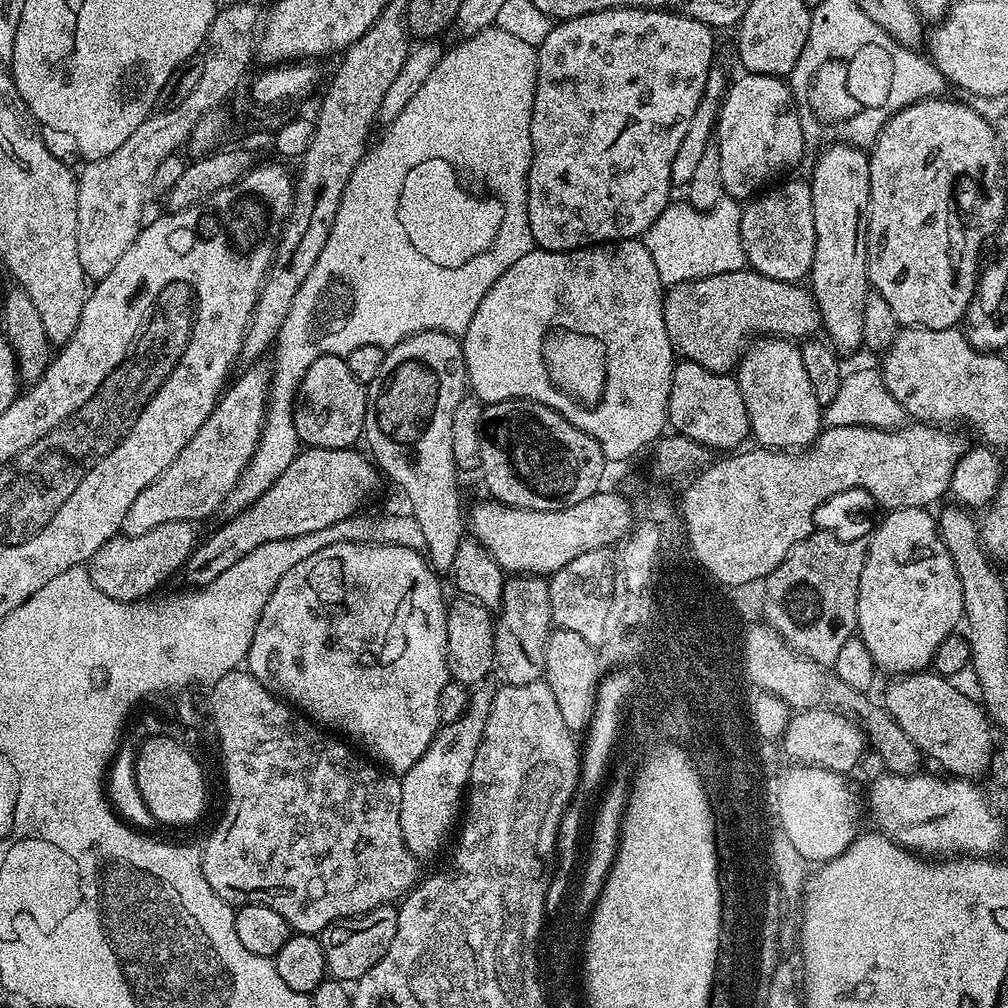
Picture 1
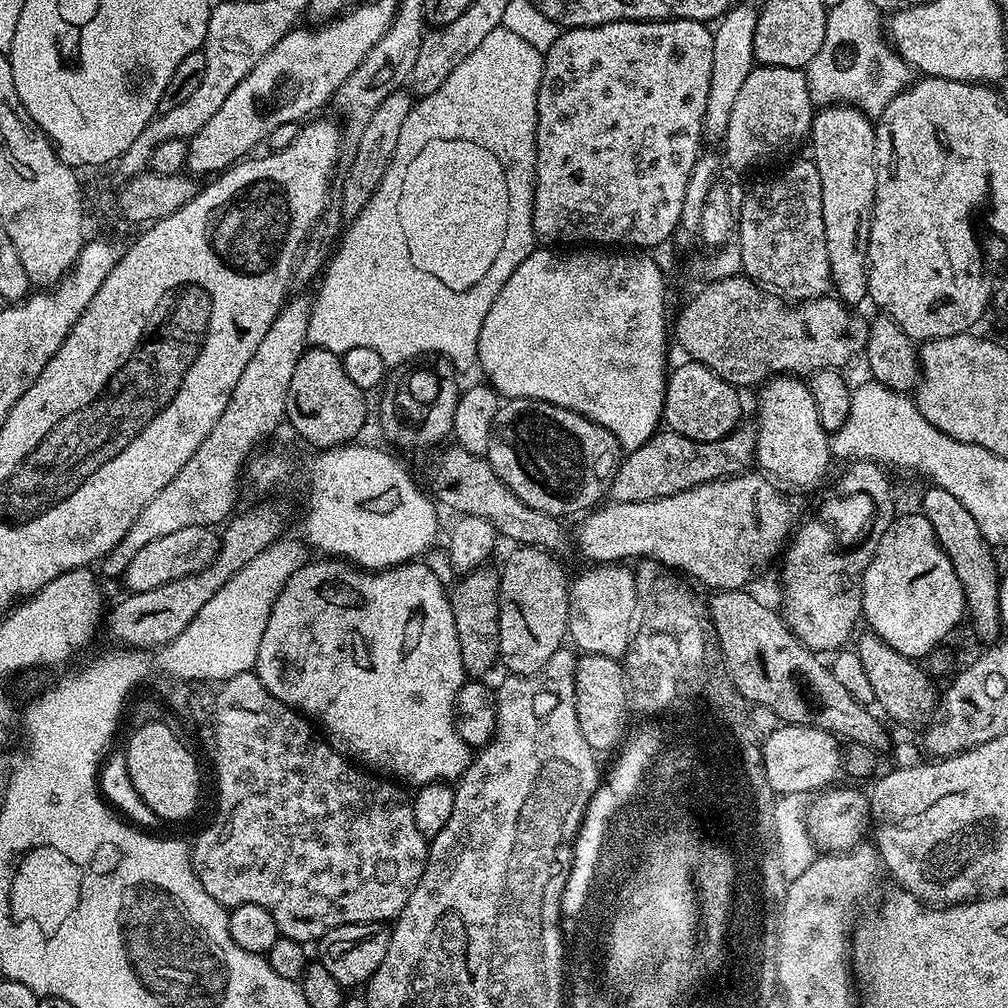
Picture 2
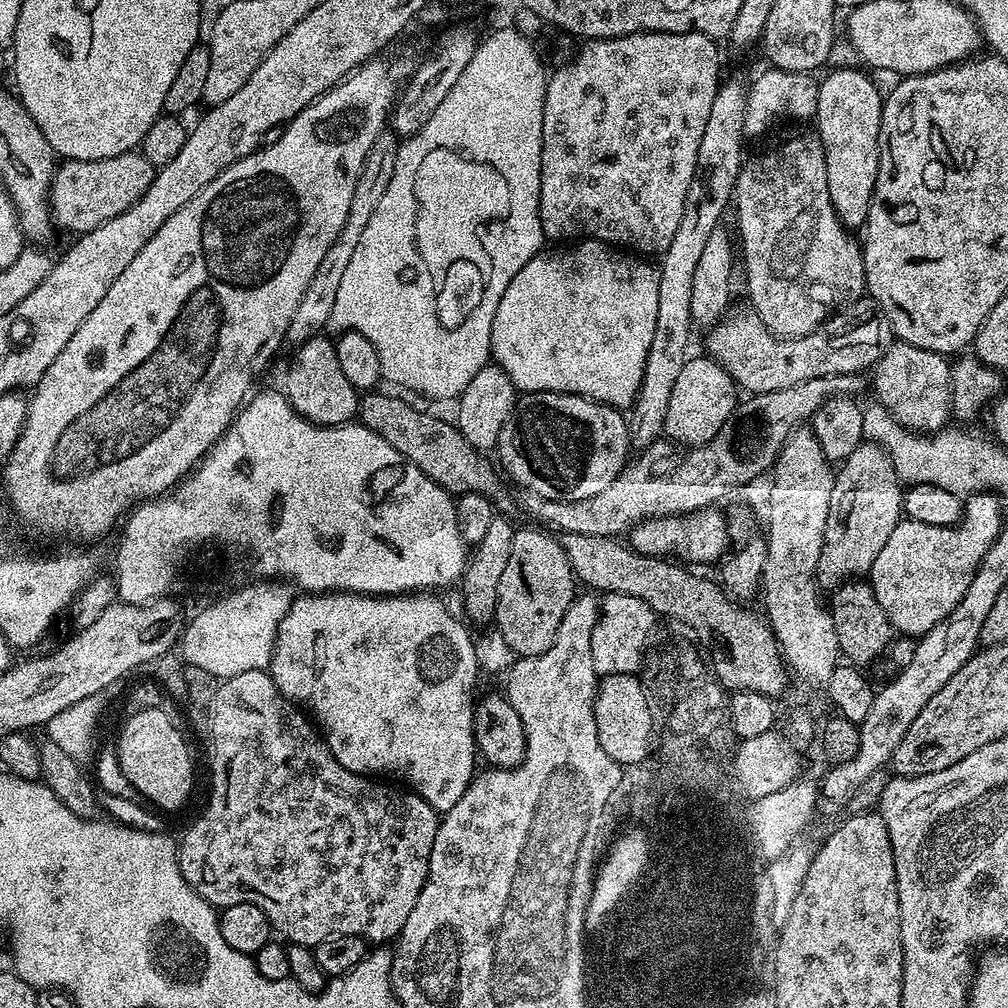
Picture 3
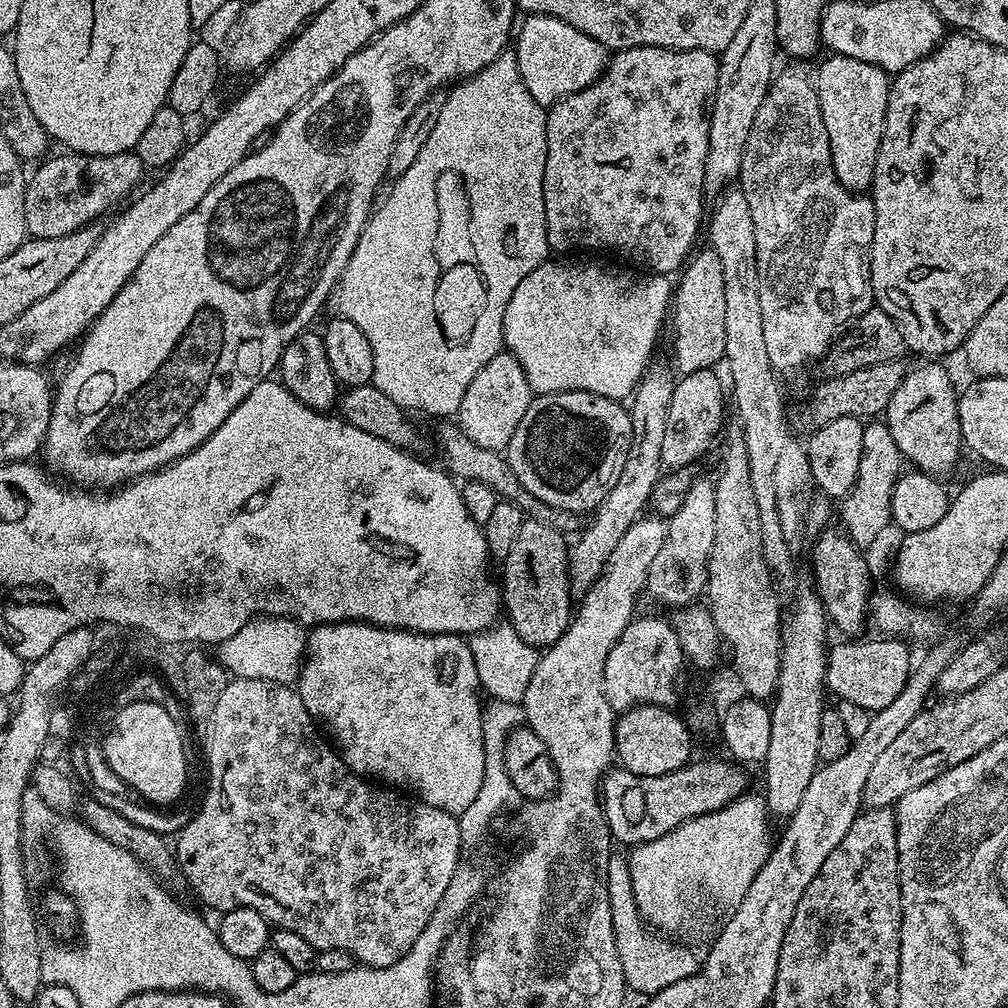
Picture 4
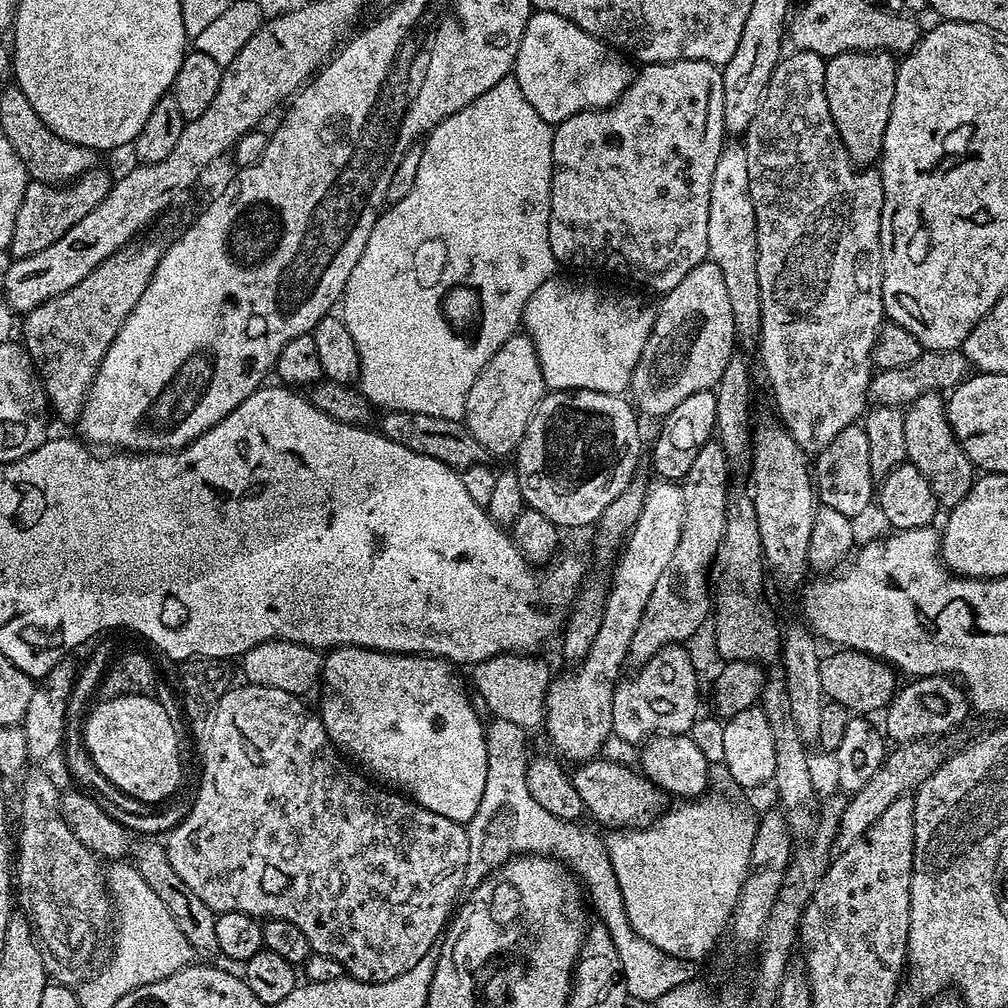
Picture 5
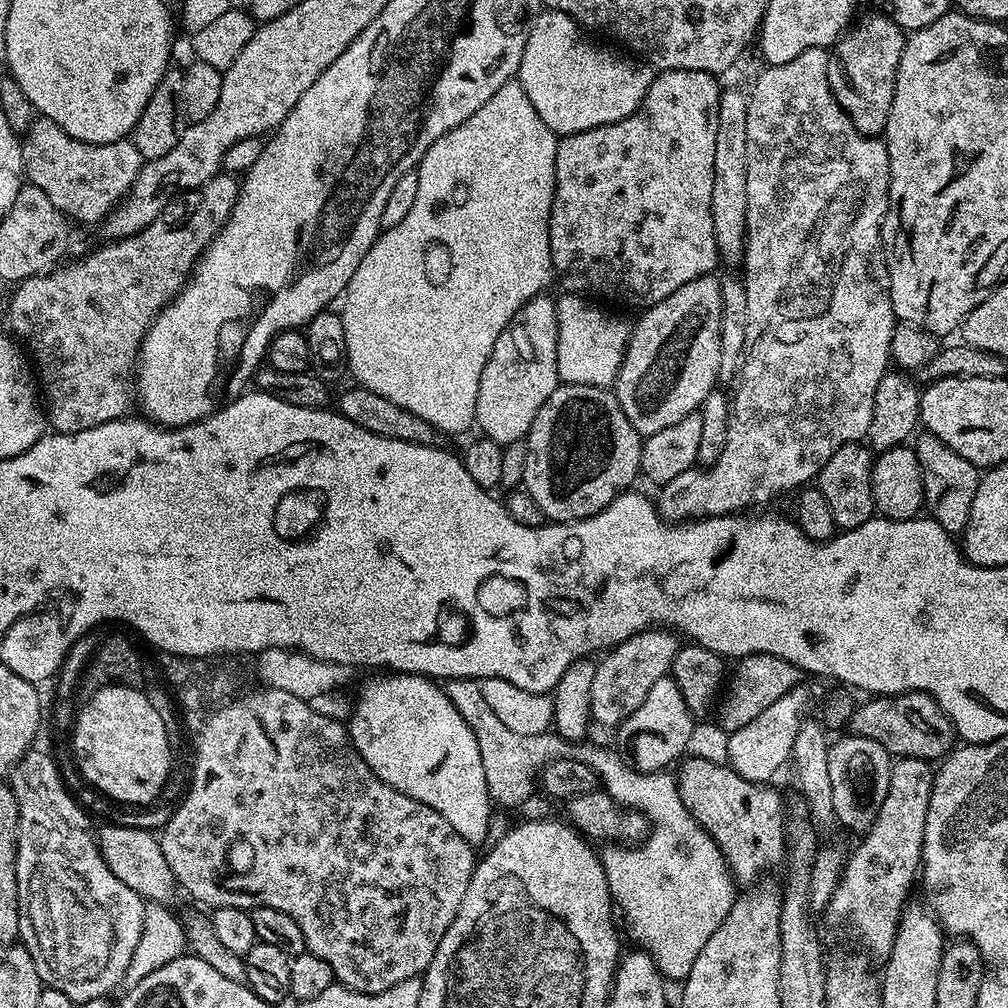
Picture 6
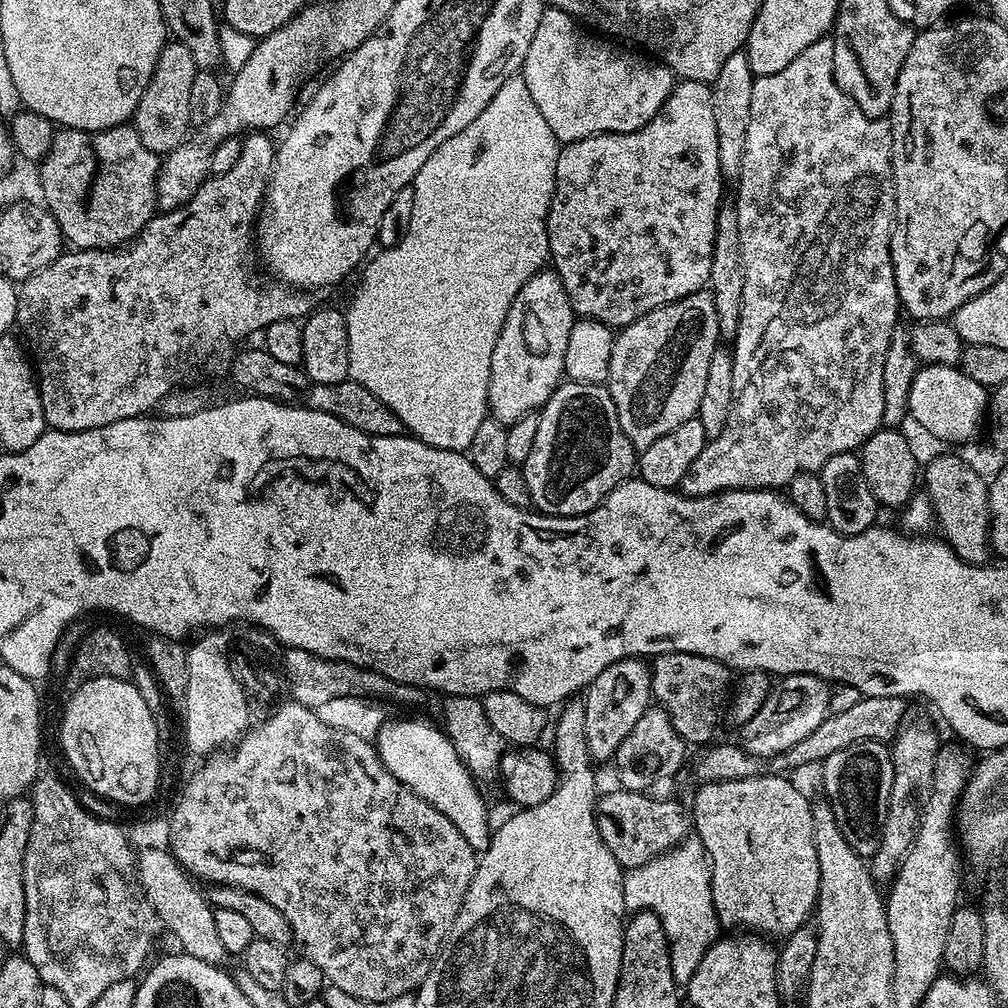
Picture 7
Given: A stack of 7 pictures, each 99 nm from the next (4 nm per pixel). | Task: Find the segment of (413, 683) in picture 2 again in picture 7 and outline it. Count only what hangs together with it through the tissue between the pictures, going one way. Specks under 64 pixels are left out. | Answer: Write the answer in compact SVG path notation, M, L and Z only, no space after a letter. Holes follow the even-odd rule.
M412 716L409 720L389 719L377 733L374 747L386 770L390 770L402 786L418 794L418 798L430 802L438 814L446 814L446 818L458 826L458 834L470 842L473 852L483 854L488 851L494 824L488 821L488 808L480 793L481 785L458 756L454 742L448 739L439 723L431 724L420 716Z

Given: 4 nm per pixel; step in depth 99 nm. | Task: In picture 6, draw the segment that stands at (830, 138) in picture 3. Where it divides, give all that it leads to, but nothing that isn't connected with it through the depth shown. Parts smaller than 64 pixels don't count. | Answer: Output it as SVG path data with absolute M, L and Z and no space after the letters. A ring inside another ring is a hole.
M876 10L869 13L869 16L861 20L859 17L831 49L828 58L828 85L858 131L863 136L879 137L890 118L896 89L896 71L904 49L906 32L889 16Z

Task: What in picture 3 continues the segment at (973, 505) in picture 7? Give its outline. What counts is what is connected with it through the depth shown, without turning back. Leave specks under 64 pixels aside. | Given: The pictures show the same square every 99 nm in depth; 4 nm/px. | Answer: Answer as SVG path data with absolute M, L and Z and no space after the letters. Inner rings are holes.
M894 342L882 354L882 358L874 366L876 372L876 396L879 405L893 416L898 423L913 432L933 434L945 427L952 416L952 369L943 355L922 350L913 344Z

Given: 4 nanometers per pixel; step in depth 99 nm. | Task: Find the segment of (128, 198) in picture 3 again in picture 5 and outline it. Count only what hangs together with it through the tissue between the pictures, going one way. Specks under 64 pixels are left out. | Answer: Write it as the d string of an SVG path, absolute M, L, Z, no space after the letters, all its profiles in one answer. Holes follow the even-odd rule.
M94 167L63 186L29 182L22 198L22 206L18 206L18 218L14 222L11 255L21 260L32 252L46 250L46 246L58 242L58 238L62 238L66 230L82 222L82 218L86 218L86 214L90 214L90 210L94 210L94 206L98 206L102 198L106 198L113 186L113 177L108 177L102 168Z

